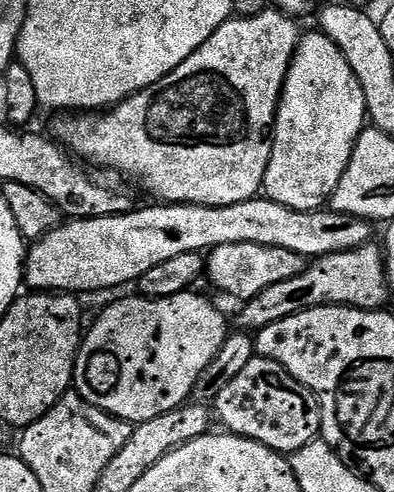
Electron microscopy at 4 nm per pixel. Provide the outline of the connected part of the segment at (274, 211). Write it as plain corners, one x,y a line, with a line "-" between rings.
259,195
253,201
232,203
228,207
208,207
207,205
171,205
169,203
150,203
147,209
131,208
128,213
120,213
112,217
87,217
70,219
59,224
29,246
24,266
24,281
31,290
47,293
98,293
101,289
118,289
121,285
141,282
152,267
160,267
160,263
168,263
168,259
176,259
176,255
207,251
227,245
228,243
256,243
276,247
284,251
292,251
307,259
317,259
329,253
343,253
349,249
358,249
362,245
371,244
371,222
359,217
349,217
333,211
296,211
284,207
280,203

